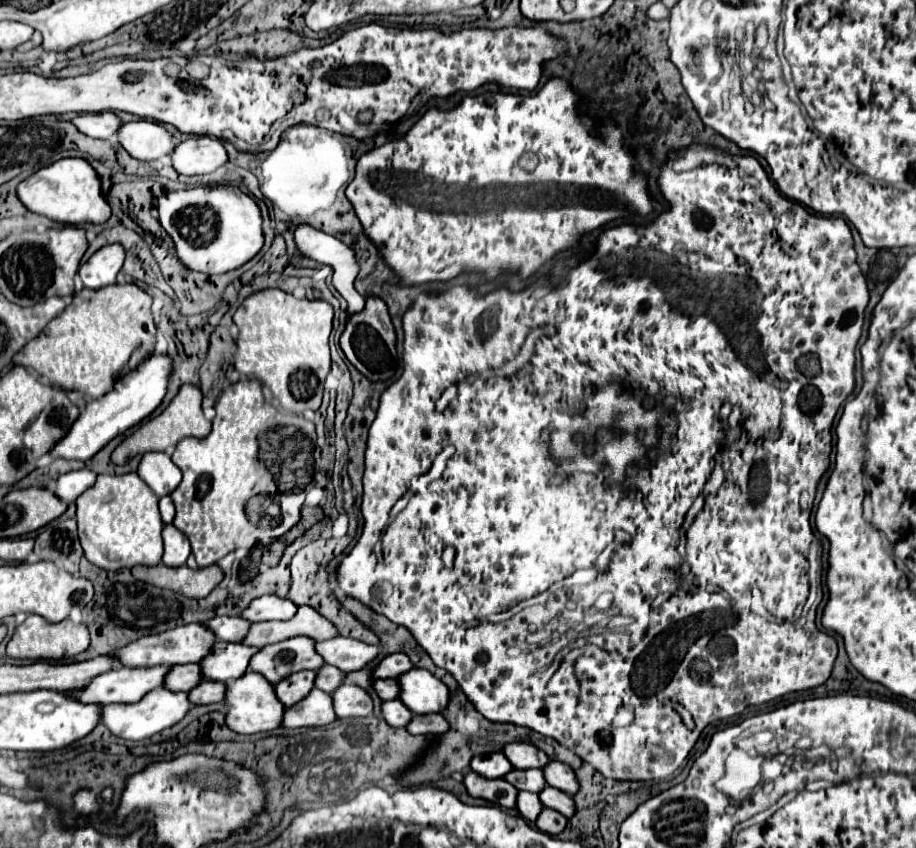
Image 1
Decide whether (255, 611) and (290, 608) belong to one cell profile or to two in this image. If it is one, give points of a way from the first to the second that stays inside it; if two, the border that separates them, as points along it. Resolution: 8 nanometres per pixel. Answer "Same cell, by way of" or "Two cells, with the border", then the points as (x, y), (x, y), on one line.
Same cell, by way of (256, 609)

